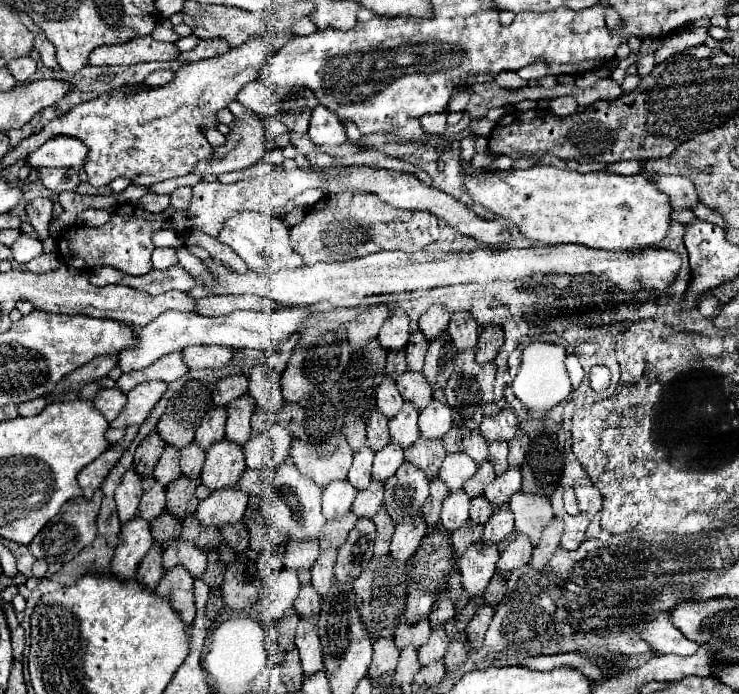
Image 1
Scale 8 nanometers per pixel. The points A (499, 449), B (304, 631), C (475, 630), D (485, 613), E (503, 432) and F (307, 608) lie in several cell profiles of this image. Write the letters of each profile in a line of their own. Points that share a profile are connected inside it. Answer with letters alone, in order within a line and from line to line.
A
B
C D
E
F

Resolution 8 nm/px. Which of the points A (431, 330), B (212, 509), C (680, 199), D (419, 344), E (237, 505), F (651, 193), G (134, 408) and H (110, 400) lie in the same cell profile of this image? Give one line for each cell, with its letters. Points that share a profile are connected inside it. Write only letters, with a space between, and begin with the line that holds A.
A
B E
C
D
F
G
H

